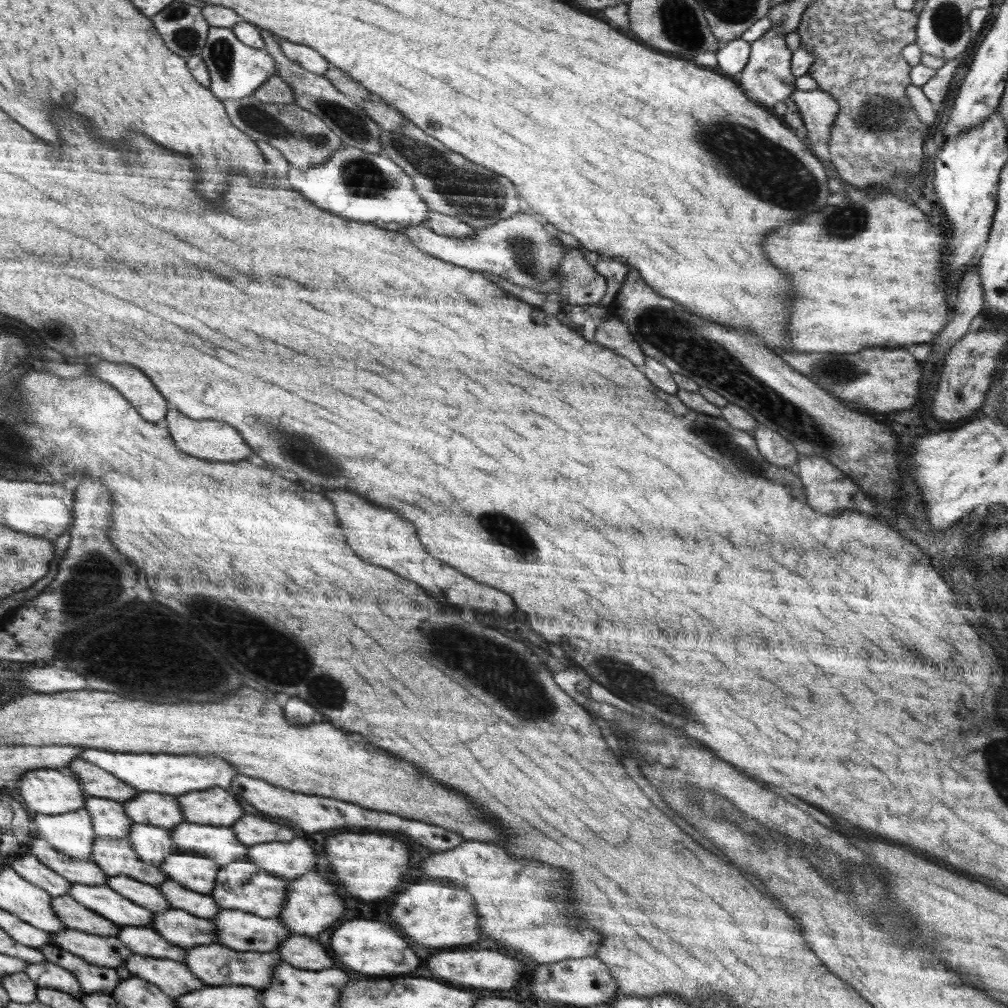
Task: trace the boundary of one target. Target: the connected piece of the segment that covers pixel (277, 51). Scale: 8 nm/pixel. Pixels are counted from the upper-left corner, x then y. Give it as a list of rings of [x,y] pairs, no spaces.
[[[260,28],[263,35],[265,48],[274,58],[276,76],[286,81],[294,89],[294,102],[300,108],[315,113],[327,123],[328,128],[333,129],[342,139],[343,144],[352,148],[363,149],[364,152],[382,154],[383,145],[380,144],[380,128],[376,121],[372,120],[363,107],[346,94],[342,94],[334,85],[319,73],[308,72],[303,66],[292,61],[281,49],[280,40],[266,28]]]

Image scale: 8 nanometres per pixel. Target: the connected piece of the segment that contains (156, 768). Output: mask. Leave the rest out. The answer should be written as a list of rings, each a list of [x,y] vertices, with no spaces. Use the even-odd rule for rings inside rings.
[[[85,749],[78,759],[96,764],[138,791],[151,791],[176,797],[215,787],[230,788],[239,775],[235,765],[220,759],[219,756],[208,758],[198,754],[108,752],[107,749]]]

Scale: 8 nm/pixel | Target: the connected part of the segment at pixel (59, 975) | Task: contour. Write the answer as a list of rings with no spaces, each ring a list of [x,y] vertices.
[[[27,962],[23,971],[39,988],[56,989],[76,998],[80,998],[85,994],[78,979],[68,969],[62,968],[53,962]]]

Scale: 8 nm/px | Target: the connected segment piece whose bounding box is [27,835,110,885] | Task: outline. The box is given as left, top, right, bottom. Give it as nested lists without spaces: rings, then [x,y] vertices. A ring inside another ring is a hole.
[[[39,835],[30,843],[28,852],[66,880],[83,885],[107,885],[110,874],[100,868],[94,860],[68,856],[56,850],[56,847],[48,844]]]

